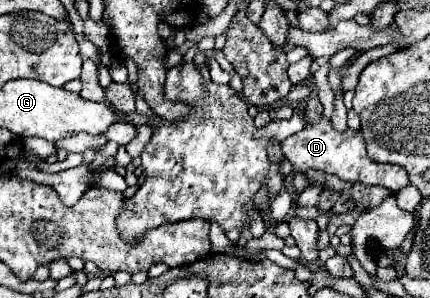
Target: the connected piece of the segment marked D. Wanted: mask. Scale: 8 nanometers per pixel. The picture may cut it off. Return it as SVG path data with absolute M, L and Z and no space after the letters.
M320 120L314 126L304 126L304 130L288 136L282 142L284 156L292 162L296 172L306 172L308 168L324 170L328 174L336 174L342 180L348 182L362 182L368 186L384 186L392 194L396 194L400 188L408 186L408 174L402 166L396 164L378 164L368 158L366 154L366 142L358 130L346 130L346 132L336 132L330 124L330 120Z

